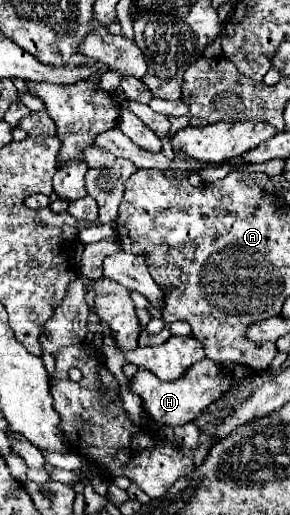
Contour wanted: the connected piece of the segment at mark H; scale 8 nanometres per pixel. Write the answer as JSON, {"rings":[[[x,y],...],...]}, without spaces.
{"rings":[[[203,358],[173,382],[163,382],[149,370],[139,370],[135,378],[131,378],[129,388],[143,400],[143,410],[151,420],[165,426],[179,426],[185,422],[193,422],[201,412],[207,410],[209,404],[213,404],[225,390],[229,390],[231,378],[223,374],[223,368],[219,364]]]}

